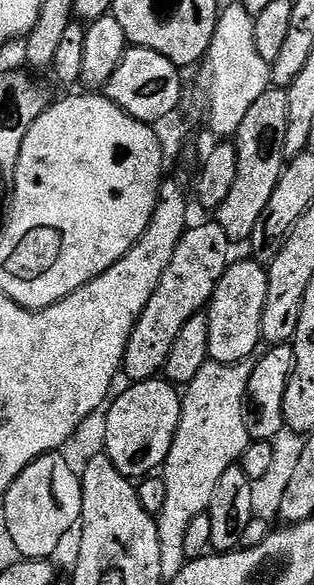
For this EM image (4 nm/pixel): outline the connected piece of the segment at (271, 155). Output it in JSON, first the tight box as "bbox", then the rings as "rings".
{"bbox":[215,86,289,242],"rings":[[[276,86],[269,87],[266,92],[259,94],[259,98],[247,114],[243,114],[243,122],[239,126],[235,137],[237,153],[239,154],[239,171],[235,174],[235,186],[231,186],[231,194],[227,194],[227,202],[215,210],[215,223],[223,226],[223,234],[227,234],[230,242],[237,240],[252,241],[255,225],[259,222],[259,217],[263,210],[267,210],[267,202],[271,202],[271,194],[281,181],[281,174],[285,171],[287,157],[285,154],[285,143],[287,142],[287,106],[289,105],[289,94],[284,88]]]}

